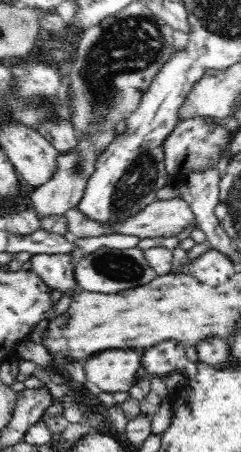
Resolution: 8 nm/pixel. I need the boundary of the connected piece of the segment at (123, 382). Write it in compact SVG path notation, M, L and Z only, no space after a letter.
M110 349L92 355L83 362L86 380L102 392L127 392L139 381L136 373L141 366L140 356L133 349Z

